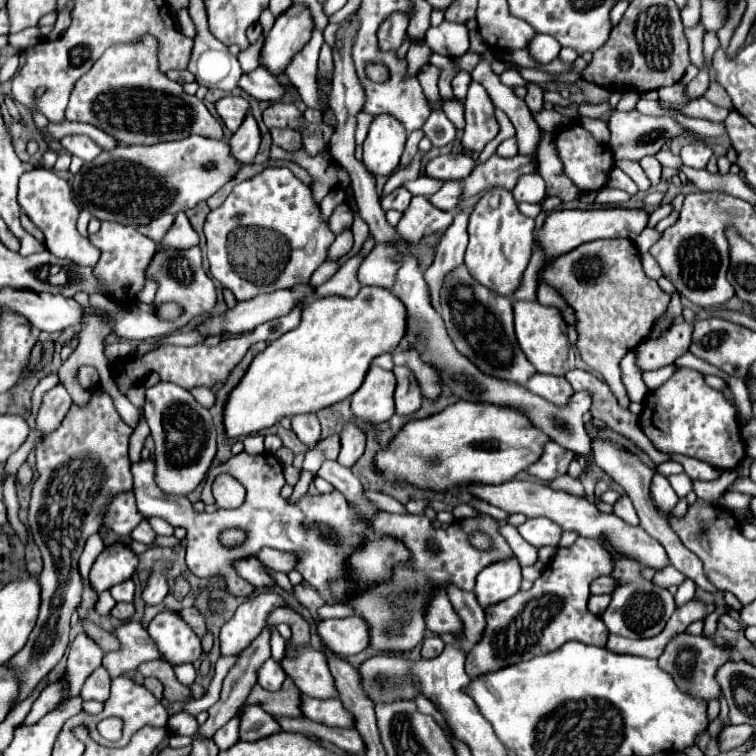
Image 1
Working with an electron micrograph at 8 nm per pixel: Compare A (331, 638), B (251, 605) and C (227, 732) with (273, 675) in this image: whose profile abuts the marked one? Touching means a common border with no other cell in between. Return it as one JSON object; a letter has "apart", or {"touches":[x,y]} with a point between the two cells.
{"A":"apart","B":"apart","C":"apart"}

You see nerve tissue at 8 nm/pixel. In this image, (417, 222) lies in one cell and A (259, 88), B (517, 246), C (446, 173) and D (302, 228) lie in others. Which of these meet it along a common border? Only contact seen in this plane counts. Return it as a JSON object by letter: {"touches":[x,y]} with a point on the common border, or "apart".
{"A":"apart","B":"apart","C":"apart","D":"apart"}

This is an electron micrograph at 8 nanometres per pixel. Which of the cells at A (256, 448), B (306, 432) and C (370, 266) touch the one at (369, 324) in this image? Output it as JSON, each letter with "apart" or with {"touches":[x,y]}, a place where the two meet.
{"A":{"touches":[252,434]},"B":{"touches":[303,414]},"C":{"touches":[376,286]}}

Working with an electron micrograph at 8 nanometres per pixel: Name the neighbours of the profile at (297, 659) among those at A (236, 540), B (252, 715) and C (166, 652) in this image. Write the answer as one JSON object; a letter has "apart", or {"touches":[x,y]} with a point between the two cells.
{"A":"apart","B":"apart","C":"apart"}

